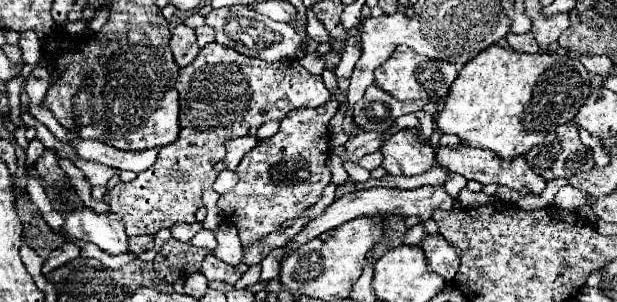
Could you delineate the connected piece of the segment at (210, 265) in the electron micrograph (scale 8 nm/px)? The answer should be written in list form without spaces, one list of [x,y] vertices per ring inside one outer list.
[[[208,254],[204,260],[202,260],[202,266],[200,266],[200,272],[210,280],[220,280],[220,282],[230,282],[230,284],[236,284],[242,276],[240,270],[224,264],[222,260],[218,260],[214,254]]]

